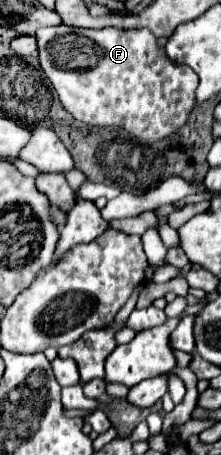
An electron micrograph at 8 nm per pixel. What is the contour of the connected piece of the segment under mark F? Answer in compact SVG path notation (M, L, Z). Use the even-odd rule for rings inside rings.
M60 24L38 28L34 36L40 68L78 122L118 126L144 142L162 140L186 122L198 76L190 68L174 66L146 28L86 30Z

